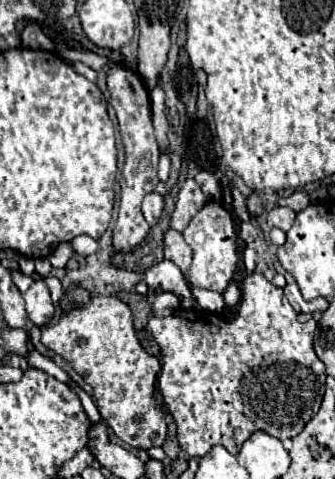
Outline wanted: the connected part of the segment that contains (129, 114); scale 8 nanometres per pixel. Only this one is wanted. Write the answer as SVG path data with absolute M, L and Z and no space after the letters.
M112 66L108 70L108 78L106 78L106 86L112 98L112 106L116 110L118 116L118 126L120 126L120 134L122 134L122 144L124 144L124 152L126 152L126 162L122 168L122 180L120 180L120 212L118 212L118 222L114 224L114 250L116 252L128 252L138 248L148 230L150 224L144 220L140 204L142 198L148 192L154 192L156 184L158 184L158 144L154 138L154 128L152 128L152 110L150 110L150 92L144 86L144 80L122 66Z

